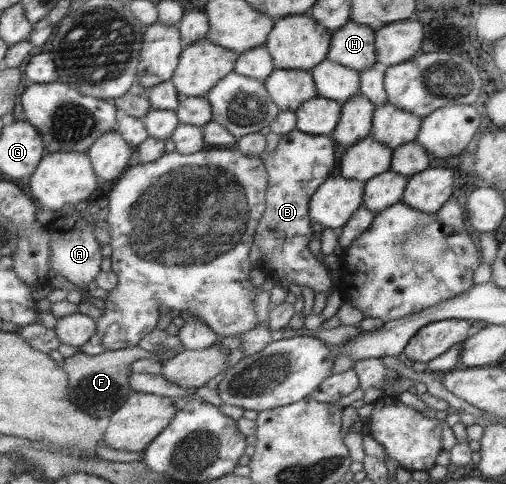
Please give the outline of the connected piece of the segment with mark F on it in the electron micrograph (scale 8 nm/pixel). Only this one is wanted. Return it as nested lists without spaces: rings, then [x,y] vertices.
[[[131,346],[118,350],[107,350],[107,352],[96,356],[89,356],[77,353],[75,356],[64,360],[60,365],[68,373],[68,396],[73,403],[76,403],[82,410],[88,412],[93,417],[109,417],[116,412],[127,401],[129,395],[133,393],[133,388],[129,385],[129,378],[132,372],[132,363],[149,359],[152,362],[164,363],[155,351],[148,351],[142,346]]]

